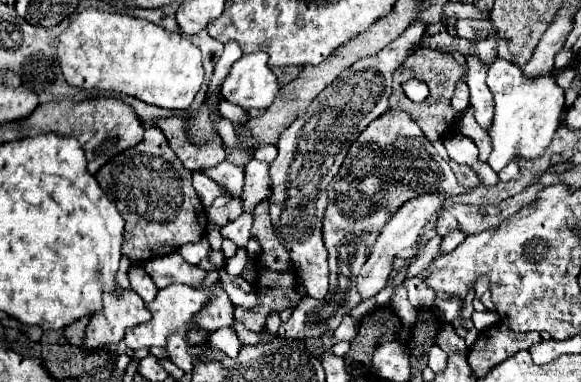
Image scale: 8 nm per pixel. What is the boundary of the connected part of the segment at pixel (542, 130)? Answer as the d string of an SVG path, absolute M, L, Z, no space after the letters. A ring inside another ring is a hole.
M497 58L489 68L487 86L495 98L495 120L489 128L489 136L493 140L493 152L487 160L489 166L499 172L509 160L515 160L517 156L527 160L543 156L557 126L561 124L565 108L565 90L557 84L555 74L525 78L519 66Z

